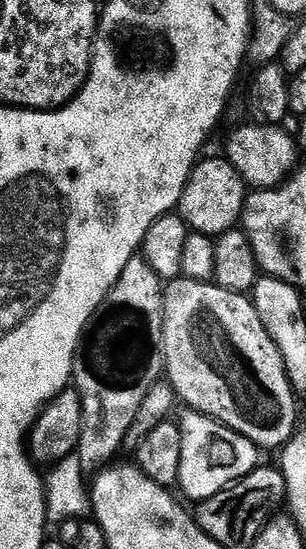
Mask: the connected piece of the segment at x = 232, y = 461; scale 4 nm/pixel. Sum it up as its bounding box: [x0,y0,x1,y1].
[177,412,260,502]

